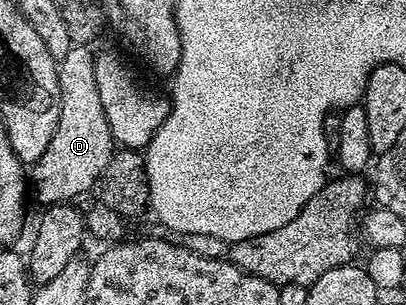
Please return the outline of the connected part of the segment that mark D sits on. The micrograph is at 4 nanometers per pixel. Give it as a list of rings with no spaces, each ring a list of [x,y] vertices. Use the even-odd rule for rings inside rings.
[[[74,43],[71,51],[58,64],[57,78],[59,79],[59,91],[61,92],[61,110],[59,111],[59,123],[55,127],[55,135],[51,135],[51,143],[47,143],[47,151],[34,165],[31,166],[31,189],[37,192],[37,197],[42,201],[42,206],[73,203],[81,197],[89,188],[100,182],[107,163],[113,158],[115,142],[107,115],[103,111],[103,99],[99,99],[99,87],[95,84],[95,56],[94,50],[88,44]]]

